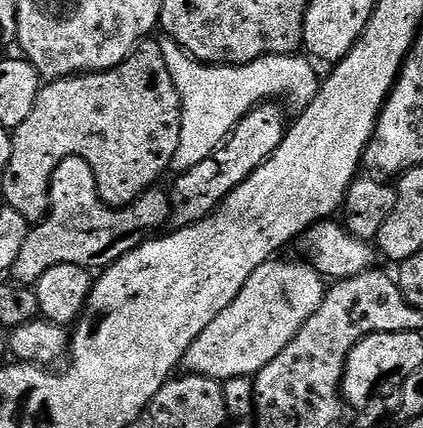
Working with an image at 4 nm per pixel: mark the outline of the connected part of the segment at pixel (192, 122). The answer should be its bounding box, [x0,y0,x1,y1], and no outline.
[159,36,320,174]

